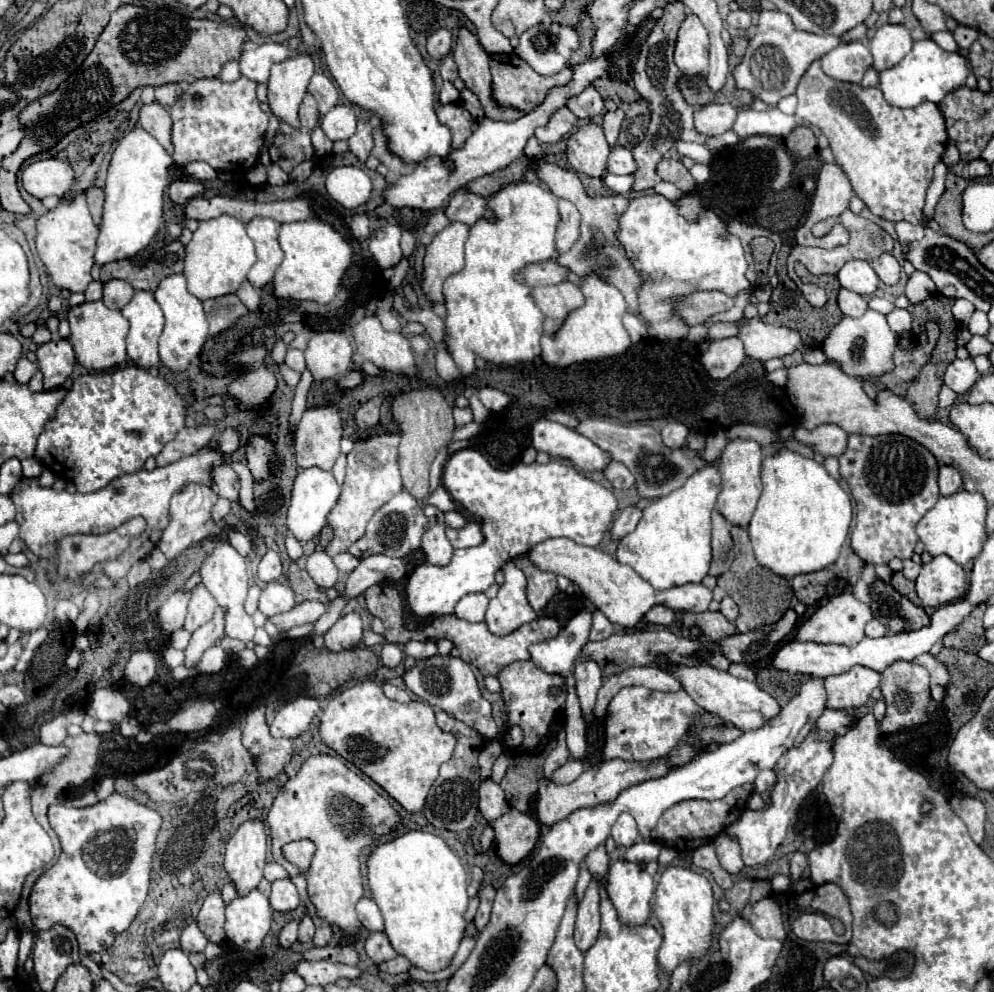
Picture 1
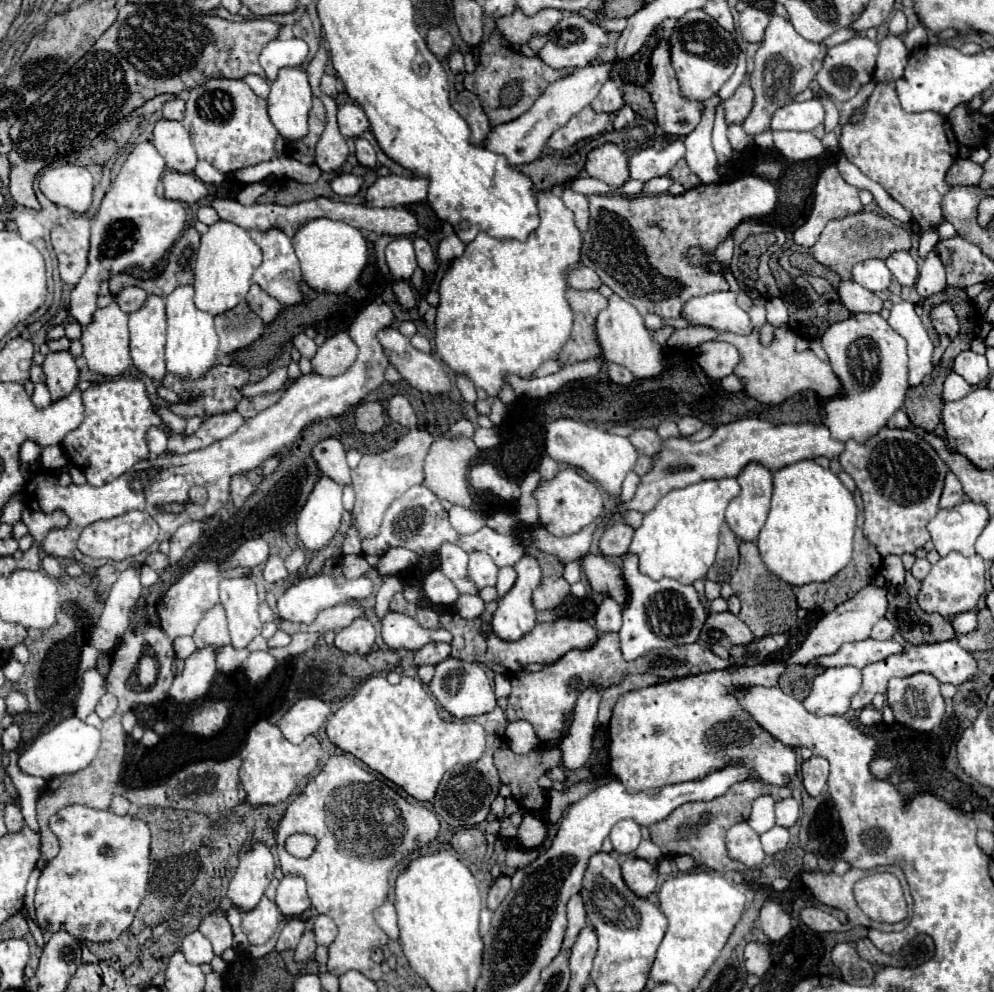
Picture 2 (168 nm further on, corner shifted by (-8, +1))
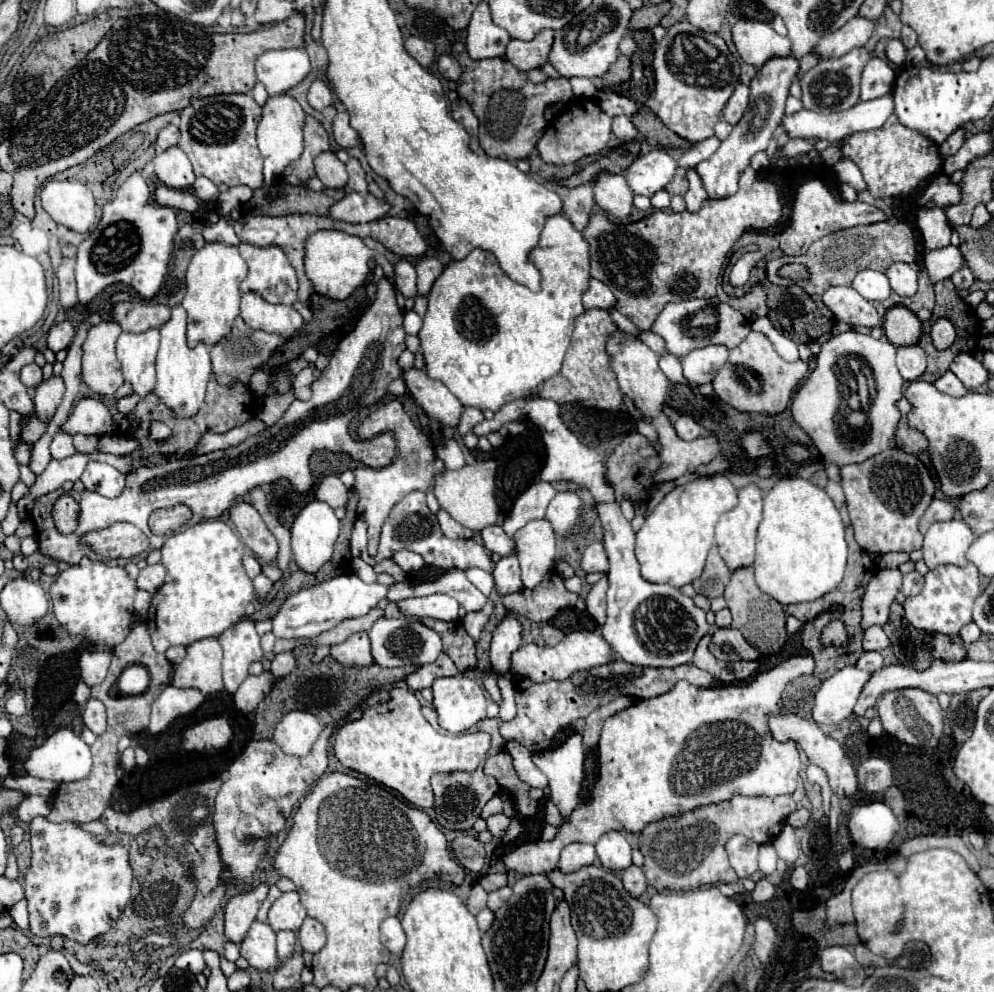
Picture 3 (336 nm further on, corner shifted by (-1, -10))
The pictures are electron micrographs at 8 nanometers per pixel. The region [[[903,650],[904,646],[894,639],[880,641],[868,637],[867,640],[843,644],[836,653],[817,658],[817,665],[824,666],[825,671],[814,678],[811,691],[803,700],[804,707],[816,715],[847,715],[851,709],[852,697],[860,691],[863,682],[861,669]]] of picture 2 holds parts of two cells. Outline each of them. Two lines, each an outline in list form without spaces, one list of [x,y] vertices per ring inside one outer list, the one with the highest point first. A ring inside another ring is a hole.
[[[868,637],[867,640],[843,644],[836,653],[817,658],[816,663],[825,669],[844,666],[863,669],[867,664],[880,662],[887,656],[898,654],[903,650],[904,646],[894,639],[880,641]]]
[[[827,668],[814,678],[811,691],[803,700],[804,707],[816,715],[845,716],[851,709],[852,697],[860,691],[862,682],[861,668]]]

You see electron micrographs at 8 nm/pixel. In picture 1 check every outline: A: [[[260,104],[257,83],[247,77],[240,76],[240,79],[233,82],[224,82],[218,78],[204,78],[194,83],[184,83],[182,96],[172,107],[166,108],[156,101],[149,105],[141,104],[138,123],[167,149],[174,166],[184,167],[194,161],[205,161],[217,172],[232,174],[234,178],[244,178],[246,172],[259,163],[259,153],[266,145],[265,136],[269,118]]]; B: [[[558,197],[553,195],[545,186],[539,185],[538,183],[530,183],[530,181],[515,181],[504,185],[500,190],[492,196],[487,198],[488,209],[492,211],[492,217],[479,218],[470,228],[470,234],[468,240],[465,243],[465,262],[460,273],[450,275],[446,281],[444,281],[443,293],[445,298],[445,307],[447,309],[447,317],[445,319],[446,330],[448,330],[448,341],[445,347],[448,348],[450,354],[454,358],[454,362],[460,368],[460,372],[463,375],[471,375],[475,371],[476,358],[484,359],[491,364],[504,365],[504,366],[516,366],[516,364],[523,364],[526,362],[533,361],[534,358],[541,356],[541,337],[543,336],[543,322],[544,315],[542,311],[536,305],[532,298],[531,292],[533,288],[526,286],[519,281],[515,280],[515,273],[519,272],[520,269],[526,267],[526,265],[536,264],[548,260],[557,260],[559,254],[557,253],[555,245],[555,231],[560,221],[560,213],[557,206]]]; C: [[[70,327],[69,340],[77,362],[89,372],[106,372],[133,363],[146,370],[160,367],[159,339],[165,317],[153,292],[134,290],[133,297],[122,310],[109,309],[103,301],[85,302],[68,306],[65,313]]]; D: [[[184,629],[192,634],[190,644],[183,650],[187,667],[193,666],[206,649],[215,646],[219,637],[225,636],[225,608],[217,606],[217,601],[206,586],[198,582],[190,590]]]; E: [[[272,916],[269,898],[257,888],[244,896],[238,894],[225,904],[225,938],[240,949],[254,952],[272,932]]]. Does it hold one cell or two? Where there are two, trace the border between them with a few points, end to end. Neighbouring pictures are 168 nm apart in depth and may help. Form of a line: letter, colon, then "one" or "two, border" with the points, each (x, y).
A: two, border (169, 108), (168, 111), (172, 123), (170, 129), (171, 154)
B: one
C: two, border (121, 310), (121, 314), (128, 322), (127, 334), (124, 340), (128, 361)
D: two, border (217, 606), (211, 618), (191, 633)
E: one

